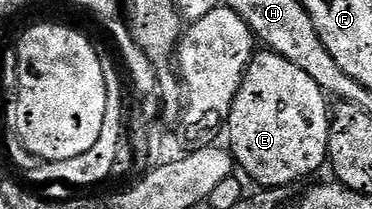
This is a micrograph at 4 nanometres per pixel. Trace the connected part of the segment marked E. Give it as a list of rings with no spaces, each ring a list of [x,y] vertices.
[[[262,50],[255,55],[250,64],[246,68],[246,76],[242,79],[240,90],[234,99],[234,105],[228,117],[228,128],[230,124],[230,144],[228,143],[228,151],[234,158],[234,163],[239,169],[242,168],[258,183],[263,189],[267,188],[284,188],[293,185],[293,180],[302,180],[305,176],[310,176],[313,172],[318,172],[328,160],[330,151],[330,122],[332,112],[326,109],[326,100],[328,101],[327,93],[322,91],[320,86],[316,86],[316,82],[312,82],[312,78],[308,78],[308,74],[304,74],[304,70],[300,70],[300,66],[292,66],[292,62],[288,62],[282,56],[277,56],[275,52]]]

